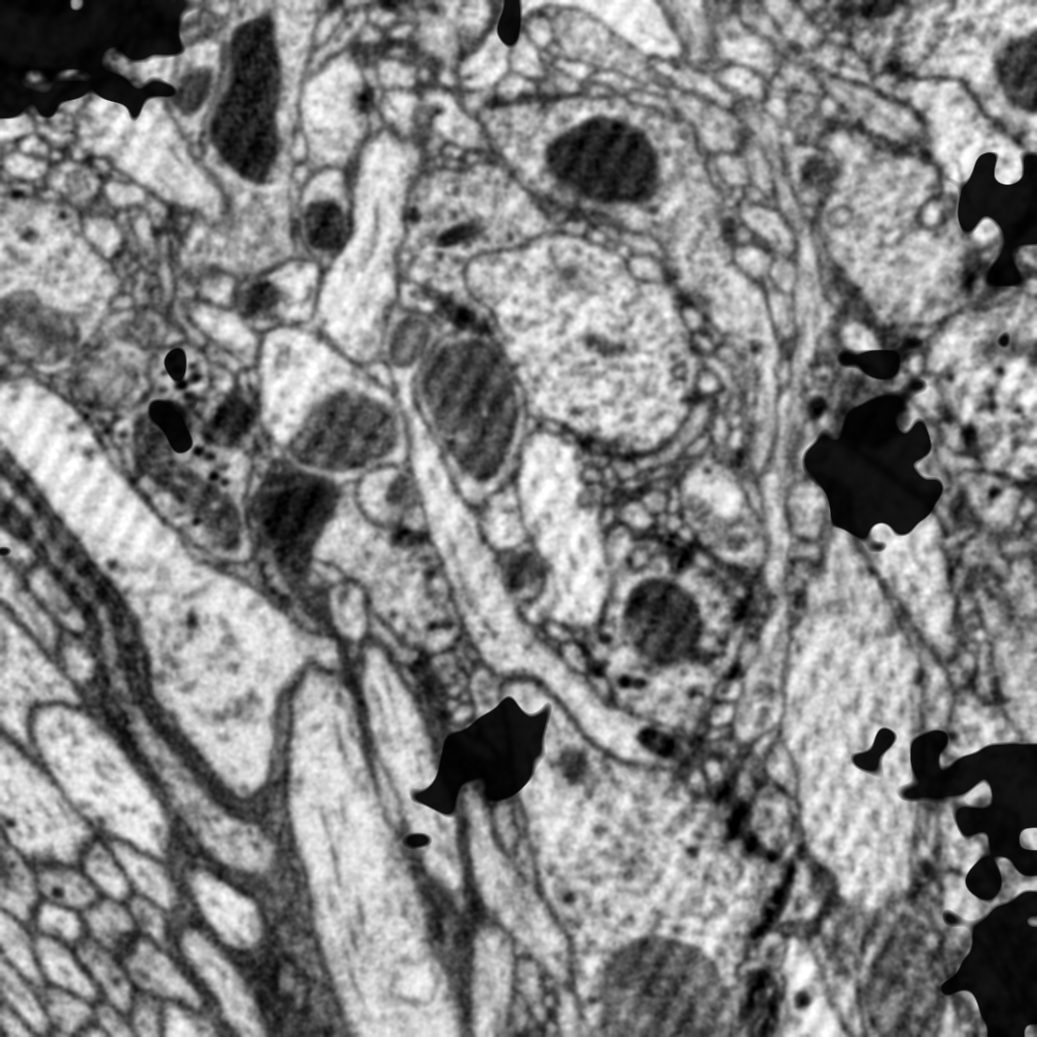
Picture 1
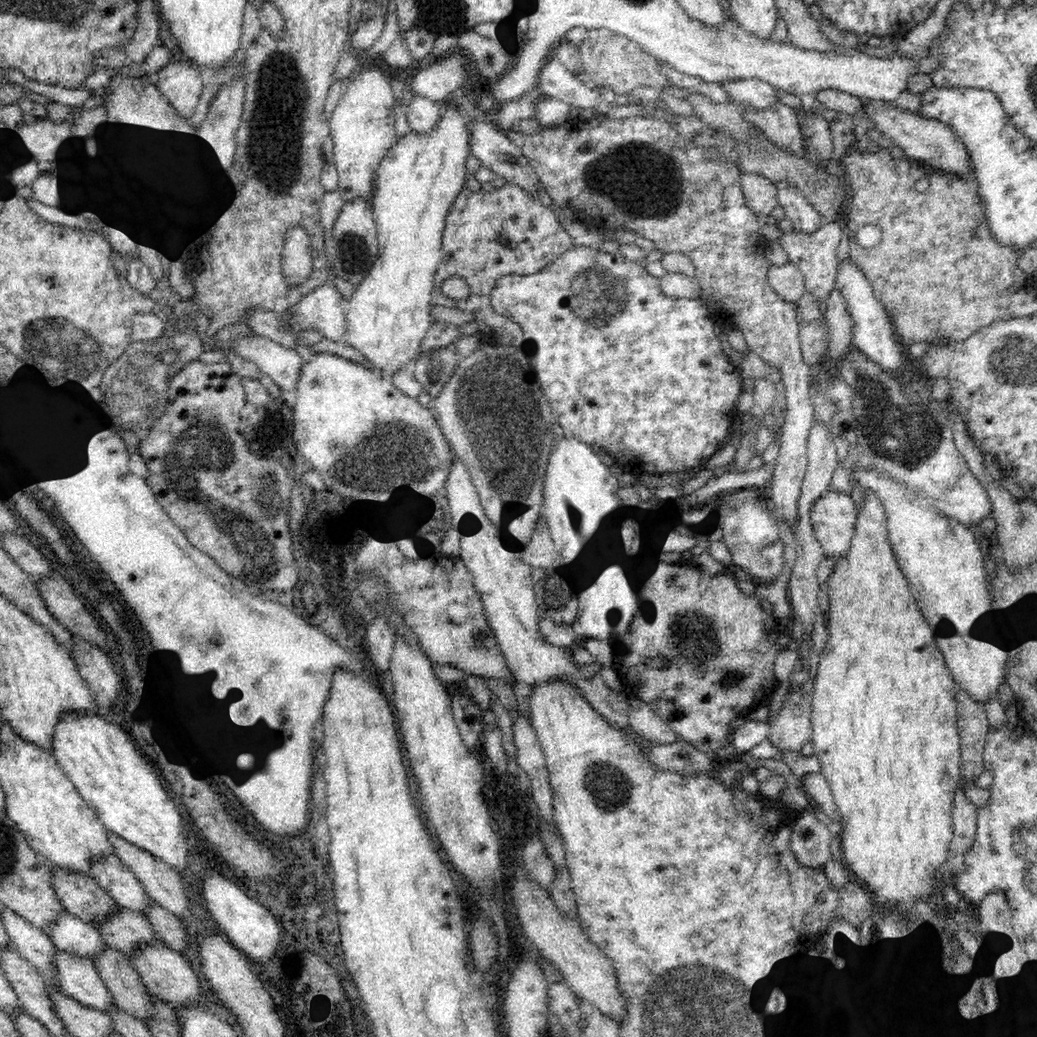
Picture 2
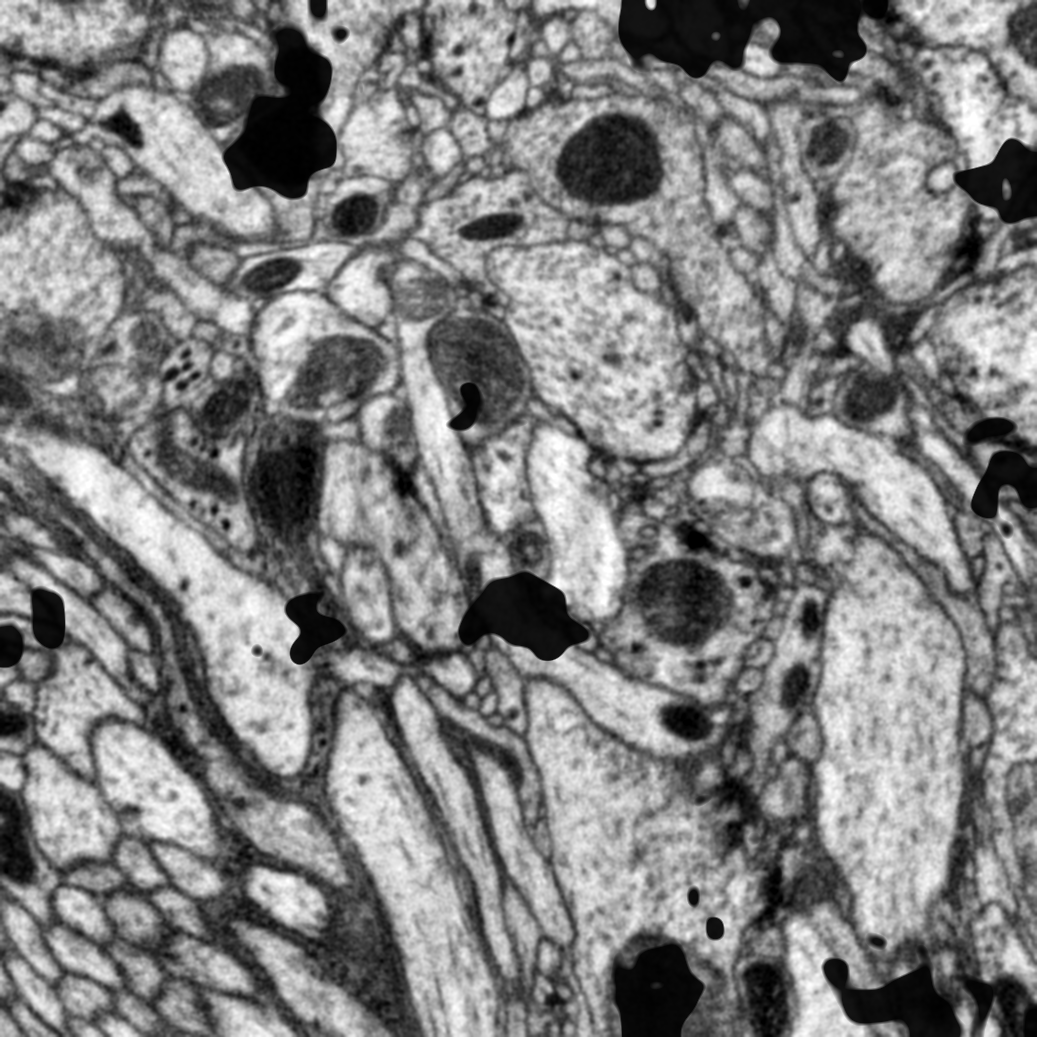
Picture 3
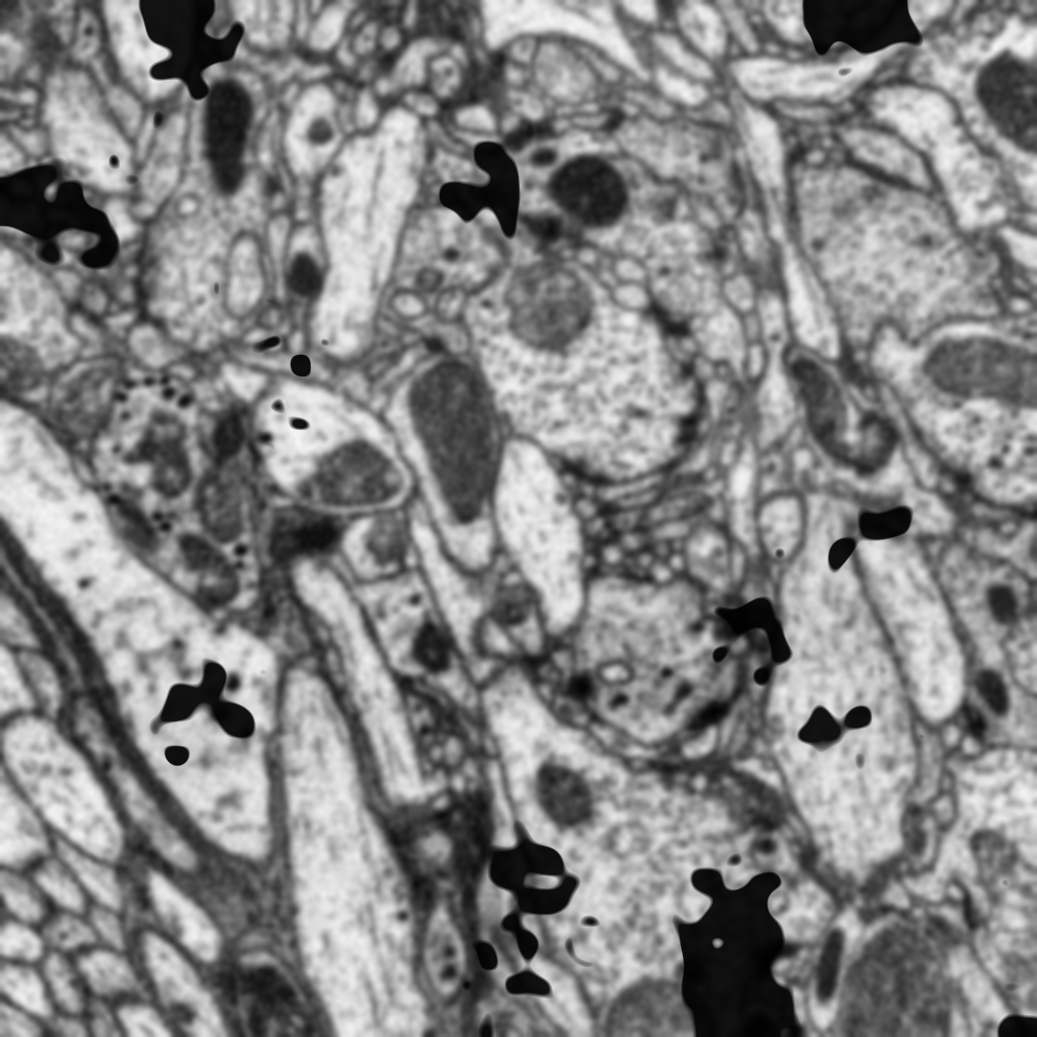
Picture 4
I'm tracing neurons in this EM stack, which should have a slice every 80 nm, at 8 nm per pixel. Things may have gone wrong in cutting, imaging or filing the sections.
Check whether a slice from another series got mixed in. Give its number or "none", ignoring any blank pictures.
none

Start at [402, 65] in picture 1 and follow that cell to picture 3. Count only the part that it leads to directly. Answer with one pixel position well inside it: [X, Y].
[435, 117]

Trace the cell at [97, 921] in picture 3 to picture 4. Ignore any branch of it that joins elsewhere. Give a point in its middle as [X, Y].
[14, 940]

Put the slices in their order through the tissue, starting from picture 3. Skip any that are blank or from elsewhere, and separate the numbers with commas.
3, 1, 2, 4

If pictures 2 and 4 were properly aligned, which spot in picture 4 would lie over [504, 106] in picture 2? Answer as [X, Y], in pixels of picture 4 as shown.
[452, 117]

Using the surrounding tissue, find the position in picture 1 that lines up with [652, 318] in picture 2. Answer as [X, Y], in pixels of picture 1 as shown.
[621, 299]

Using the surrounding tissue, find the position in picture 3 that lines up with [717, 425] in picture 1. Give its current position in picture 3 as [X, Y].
[725, 435]

